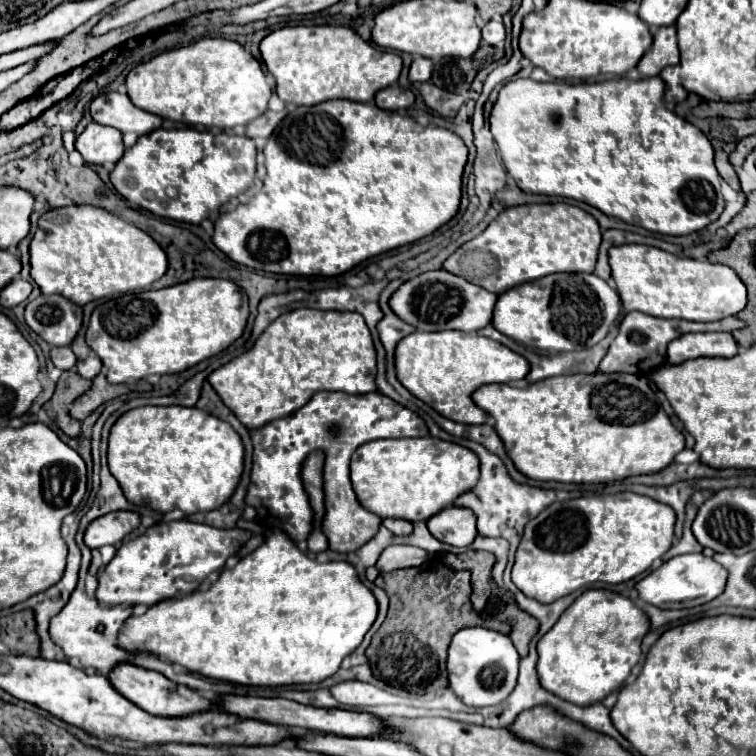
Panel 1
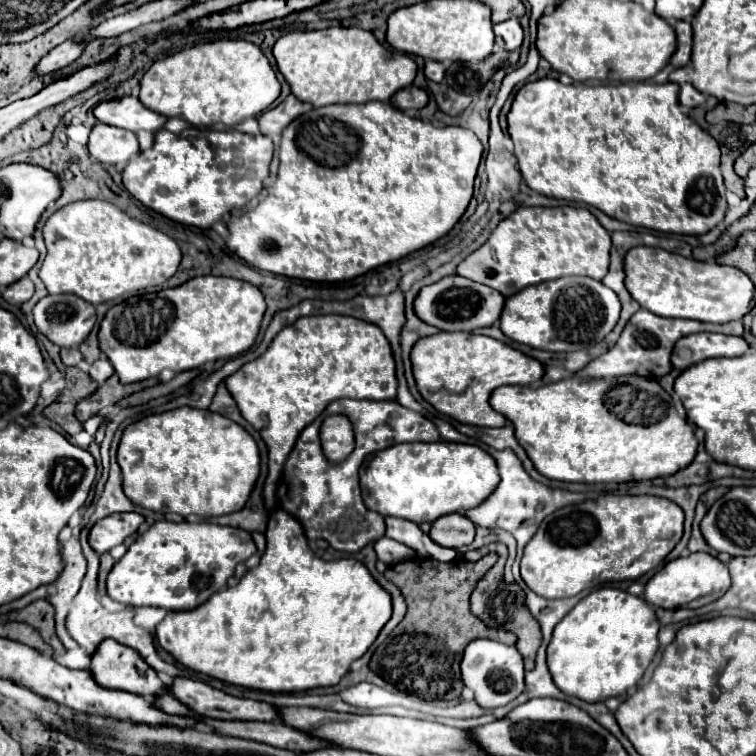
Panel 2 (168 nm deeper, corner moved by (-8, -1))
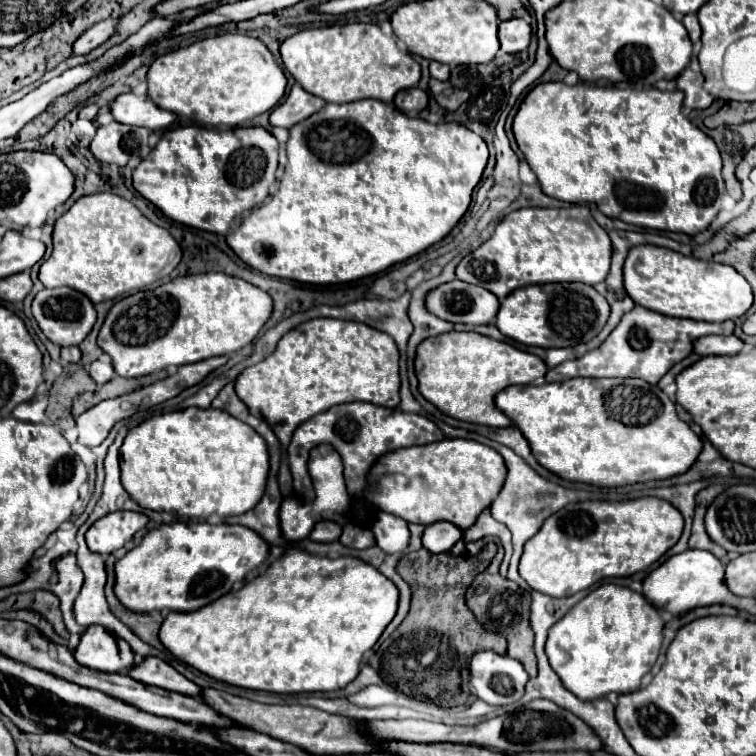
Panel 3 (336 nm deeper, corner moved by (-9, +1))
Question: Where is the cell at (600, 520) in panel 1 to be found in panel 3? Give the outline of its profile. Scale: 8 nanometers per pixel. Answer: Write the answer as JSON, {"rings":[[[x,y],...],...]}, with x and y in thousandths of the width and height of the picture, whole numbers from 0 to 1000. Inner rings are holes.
{"rings":[[[877,660],[771,663],[731,679],[694,718],[687,761],[713,784],[753,790],[803,763],[832,763],[880,734],[903,705],[903,684]]]}

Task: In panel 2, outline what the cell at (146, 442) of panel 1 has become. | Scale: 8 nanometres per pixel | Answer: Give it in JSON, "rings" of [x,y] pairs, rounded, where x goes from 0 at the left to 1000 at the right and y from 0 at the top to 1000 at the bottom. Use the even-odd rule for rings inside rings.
{"rings":[[[238,538],[206,549],[196,549],[161,573],[156,591],[156,615],[161,620],[164,649],[180,668],[209,679],[259,679],[265,684],[286,684],[317,676],[344,626],[344,599],[339,583],[315,560],[280,544]]]}

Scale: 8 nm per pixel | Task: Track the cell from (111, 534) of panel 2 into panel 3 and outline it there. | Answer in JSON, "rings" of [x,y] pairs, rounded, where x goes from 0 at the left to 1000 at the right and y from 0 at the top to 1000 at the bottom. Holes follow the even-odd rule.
{"rings":[[[152,676],[131,689],[126,689],[118,702],[112,705],[115,724],[126,731],[144,734],[152,726],[160,726],[168,716],[176,713],[176,708],[187,700],[192,700],[197,692],[197,684],[179,676]]]}

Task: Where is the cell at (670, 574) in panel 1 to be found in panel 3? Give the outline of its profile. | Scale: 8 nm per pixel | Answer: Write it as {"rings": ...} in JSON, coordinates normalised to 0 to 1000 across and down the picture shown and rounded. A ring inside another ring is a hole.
{"rings":[[[909,726],[898,734],[885,737],[880,745],[874,745],[869,753],[864,753],[853,769],[851,769],[851,787],[869,803],[888,813],[898,813],[906,808],[914,808],[919,803],[935,803],[935,800],[970,800],[975,803],[978,790],[972,790],[962,774],[959,774],[959,750],[951,739],[946,739],[938,729],[922,729]]]}

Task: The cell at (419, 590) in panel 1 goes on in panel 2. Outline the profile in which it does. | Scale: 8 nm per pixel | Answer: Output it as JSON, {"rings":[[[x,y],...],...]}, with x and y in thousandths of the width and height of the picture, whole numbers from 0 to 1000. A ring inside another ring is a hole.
{"rings":[[[646,731],[630,745],[601,739],[595,745],[574,739],[542,739],[511,753],[508,763],[534,787],[540,808],[516,843],[495,861],[489,882],[513,903],[556,925],[606,925],[611,914],[608,872],[614,856],[632,845],[659,845],[669,853],[683,851],[680,837],[648,832],[622,808],[622,787],[638,761],[656,745],[659,734]]]}

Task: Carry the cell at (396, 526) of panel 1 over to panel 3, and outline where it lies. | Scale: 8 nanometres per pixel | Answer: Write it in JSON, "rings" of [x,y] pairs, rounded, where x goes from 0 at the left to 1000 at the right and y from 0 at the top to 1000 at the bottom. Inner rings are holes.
{"rings":[[[504,676],[493,692],[493,708],[496,721],[504,724],[509,731],[528,731],[541,718],[541,700],[538,689]]]}

